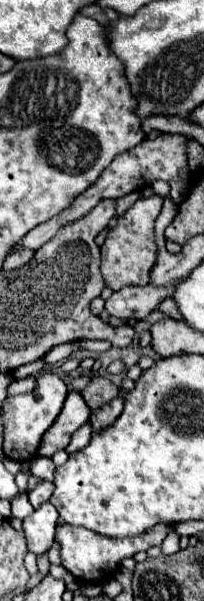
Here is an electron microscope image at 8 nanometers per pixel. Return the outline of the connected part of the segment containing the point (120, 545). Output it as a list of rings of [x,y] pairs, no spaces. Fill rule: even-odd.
[[[158,523],[152,529],[136,535],[136,537],[108,537],[100,535],[96,531],[90,531],[86,527],[72,527],[72,525],[62,525],[56,529],[56,539],[60,541],[60,554],[62,566],[66,567],[74,577],[86,579],[86,581],[100,581],[114,577],[116,571],[120,569],[120,561],[126,557],[136,555],[138,551],[148,551],[154,545],[162,545],[164,537],[170,533],[168,523]]]

